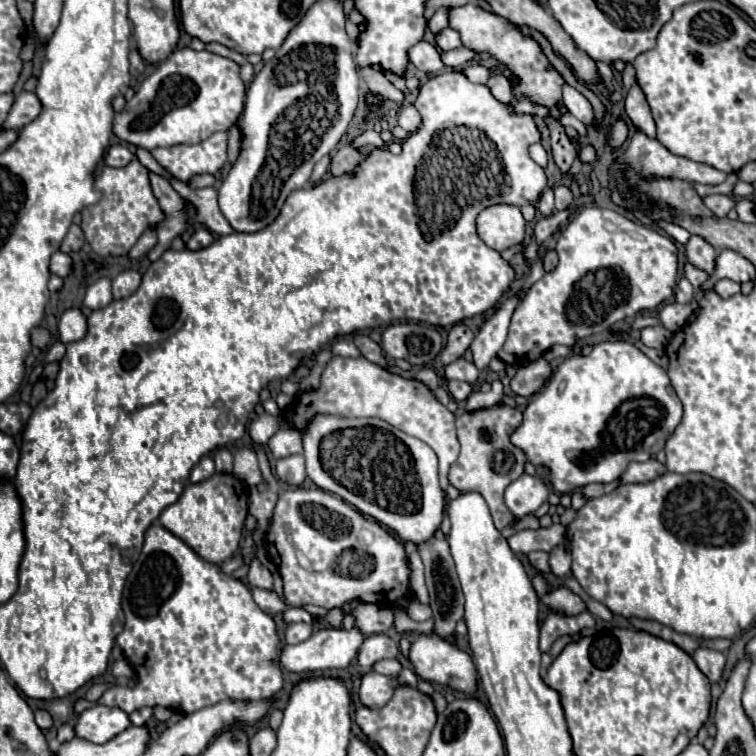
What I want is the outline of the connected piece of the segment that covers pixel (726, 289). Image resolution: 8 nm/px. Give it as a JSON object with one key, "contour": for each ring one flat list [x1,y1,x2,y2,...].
{"contour":[[721,278,721,280,713,286,713,290,715,290,721,298,731,298,733,294,737,294,737,292,741,290,741,286,739,286,737,282,729,280,729,278]]}

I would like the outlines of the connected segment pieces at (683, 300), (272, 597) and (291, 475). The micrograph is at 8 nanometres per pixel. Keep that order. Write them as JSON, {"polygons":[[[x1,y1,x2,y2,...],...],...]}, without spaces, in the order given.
{"polygons":[[[687,278,679,280,679,284,675,288,675,300,679,304,689,304,693,300,693,286,691,286,691,282]],[[253,588,253,600,257,602,257,606,265,612,265,614,279,614,285,610,283,600,277,596,277,592,273,590,263,590,263,588]],[[293,454,293,456,277,460,275,470,277,470,277,476,281,478,281,482,285,482,287,486,299,486,307,478,303,454]]]}

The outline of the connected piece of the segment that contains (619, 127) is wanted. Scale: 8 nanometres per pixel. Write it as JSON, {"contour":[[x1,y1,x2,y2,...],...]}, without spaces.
{"contour":[[617,120,617,124,611,126,611,132,609,132,607,138,609,138,609,142,613,146,621,146,625,142,625,138,627,138,627,124,623,120]]}

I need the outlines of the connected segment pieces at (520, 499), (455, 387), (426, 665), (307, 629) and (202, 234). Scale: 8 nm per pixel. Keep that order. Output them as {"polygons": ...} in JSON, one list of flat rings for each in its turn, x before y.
{"polygons":[[[523,474,515,482,511,482,505,490,505,504,511,514,521,520,525,514,535,512,549,496,549,486,537,474]],[[449,380,447,388,449,388,449,394,451,394,457,402,467,400,467,398,469,398,469,394,473,392,471,384,467,384,467,382,459,382,459,380]],[[425,634,425,636,419,636,413,644,411,644,411,652,409,652,409,660,415,668,415,672,427,680,427,682,433,682,433,684,443,684,443,686,449,686,453,690,459,690,459,692,465,692,465,694,475,694,477,692,477,668,471,660,471,656,459,648,455,648,453,644,433,636,433,634]],[[289,624,287,626,287,632,285,632,285,640,287,644,297,644,297,642,303,642,305,638,309,638,313,632,313,626,311,624]],[[197,228,187,240,187,248,189,250,201,250,201,248,209,246,213,240,215,240,215,236,207,228]]]}

